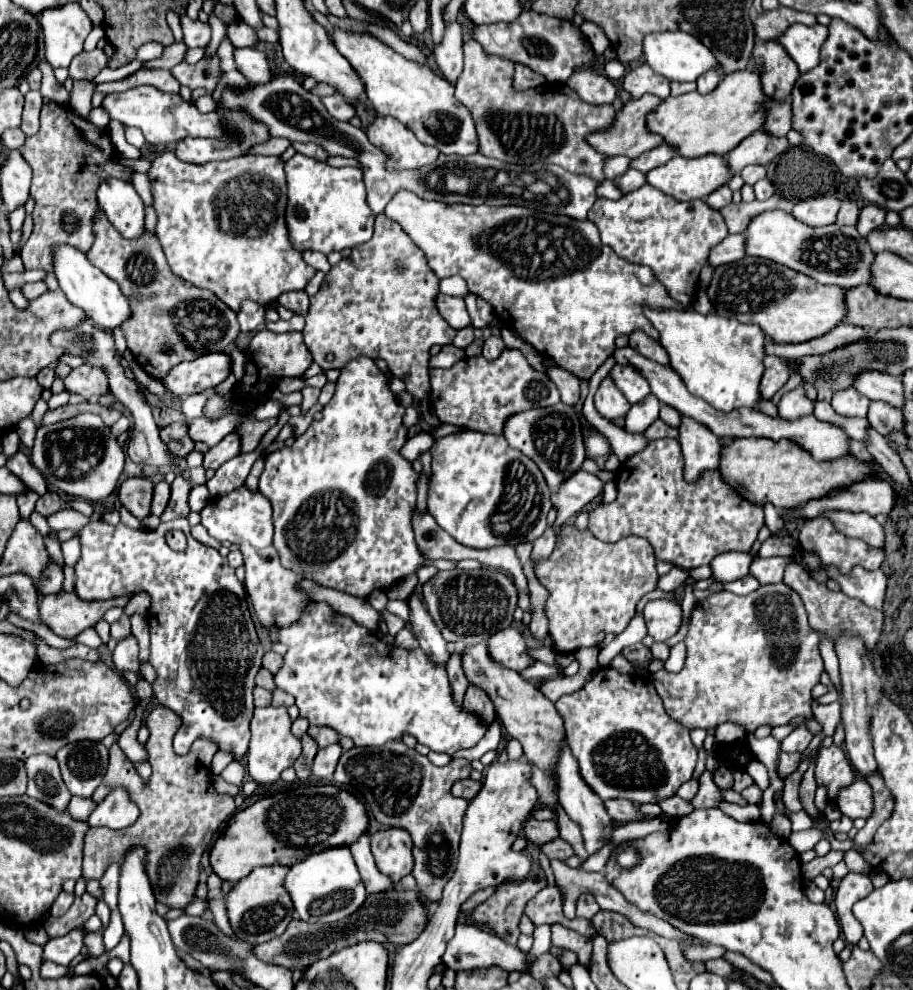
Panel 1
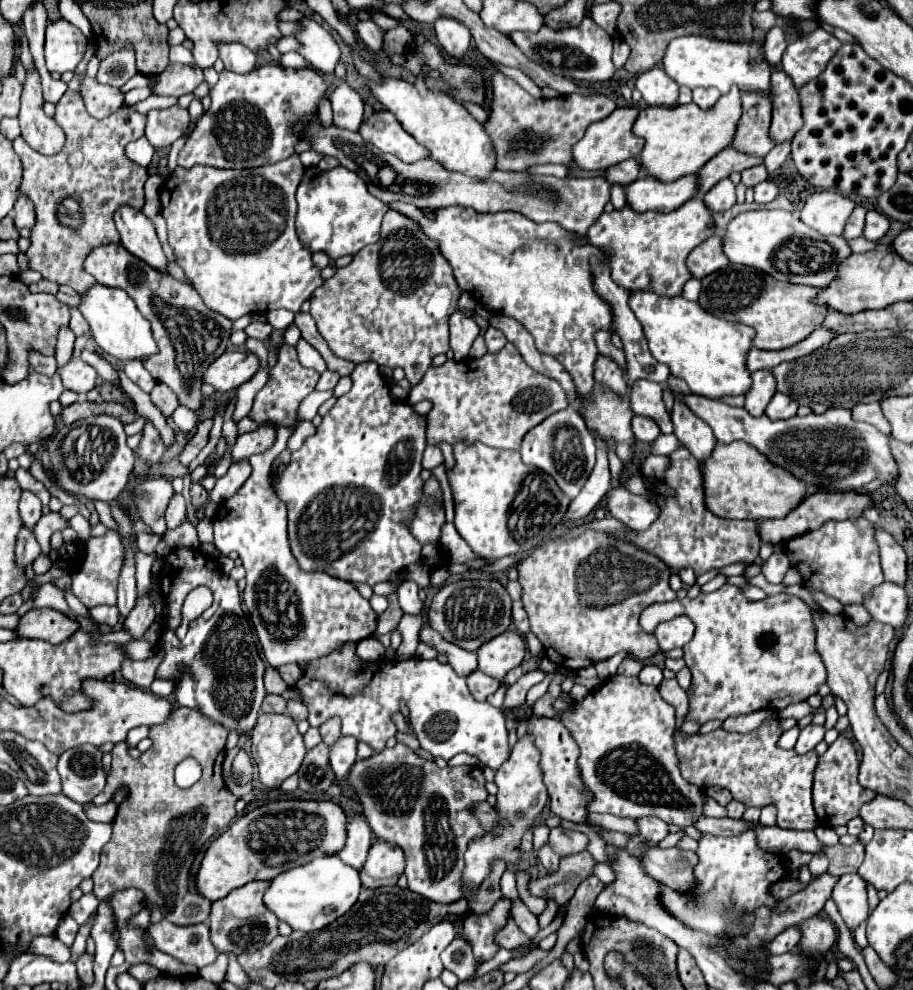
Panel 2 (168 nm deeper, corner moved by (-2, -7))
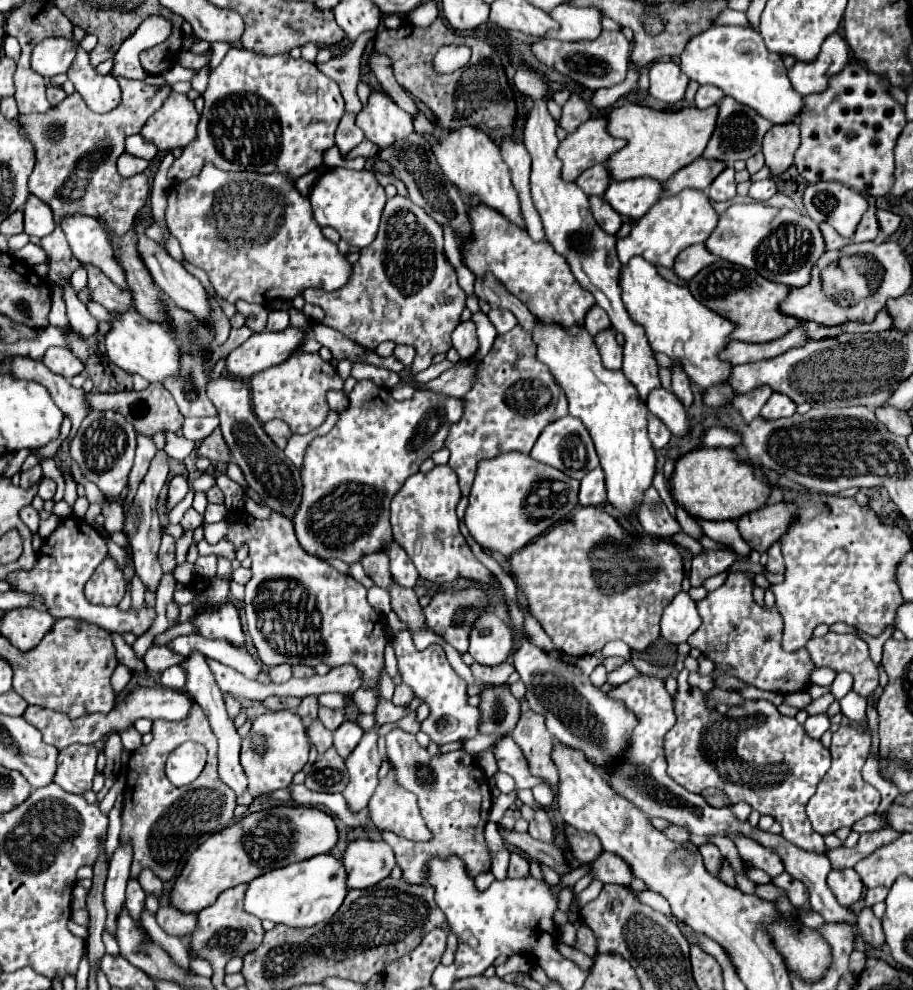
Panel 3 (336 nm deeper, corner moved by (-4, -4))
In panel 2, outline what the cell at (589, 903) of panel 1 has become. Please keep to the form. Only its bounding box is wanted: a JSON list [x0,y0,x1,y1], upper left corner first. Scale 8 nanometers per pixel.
[499,947,550,974]

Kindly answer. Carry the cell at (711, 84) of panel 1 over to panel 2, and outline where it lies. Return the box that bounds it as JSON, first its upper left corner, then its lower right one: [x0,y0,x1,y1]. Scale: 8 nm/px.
[692,89,720,109]

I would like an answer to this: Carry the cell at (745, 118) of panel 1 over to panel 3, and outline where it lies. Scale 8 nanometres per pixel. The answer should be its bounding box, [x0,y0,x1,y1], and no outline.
[606,104,718,182]

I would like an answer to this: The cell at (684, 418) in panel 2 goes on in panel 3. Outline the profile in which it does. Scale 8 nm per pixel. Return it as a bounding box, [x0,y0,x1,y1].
[672,364,694,408]

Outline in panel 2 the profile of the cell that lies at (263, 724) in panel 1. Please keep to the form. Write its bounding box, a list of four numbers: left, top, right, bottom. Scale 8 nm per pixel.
[252,713,306,789]

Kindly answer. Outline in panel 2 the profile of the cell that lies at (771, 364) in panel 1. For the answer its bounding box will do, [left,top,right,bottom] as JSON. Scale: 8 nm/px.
[746,369,776,417]

